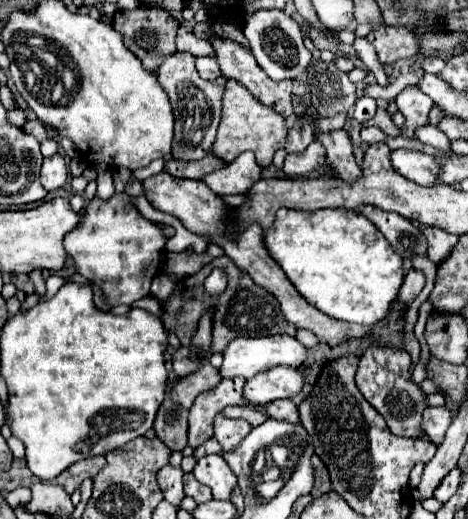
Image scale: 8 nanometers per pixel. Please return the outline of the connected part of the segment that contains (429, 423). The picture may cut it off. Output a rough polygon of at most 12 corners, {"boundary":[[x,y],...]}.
{"boundary":[[428,406],[422,430],[436,446],[452,422],[446,406]]}

